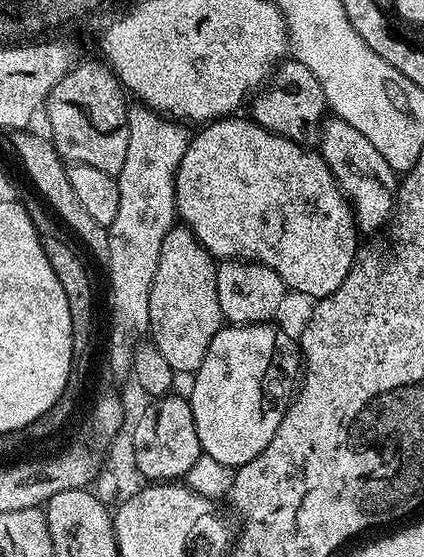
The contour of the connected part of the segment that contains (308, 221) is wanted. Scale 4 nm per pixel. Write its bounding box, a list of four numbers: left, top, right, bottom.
[176,117,358,301]

